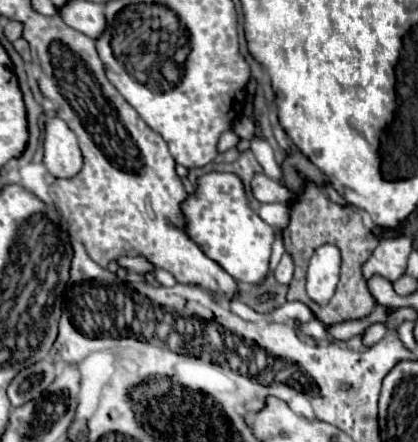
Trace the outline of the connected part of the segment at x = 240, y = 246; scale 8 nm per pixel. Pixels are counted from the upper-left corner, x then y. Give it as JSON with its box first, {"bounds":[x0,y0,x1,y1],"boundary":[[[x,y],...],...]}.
{"bounds":[181,171,275,283],"boundary":[[[219,171],[201,175],[195,191],[181,203],[181,213],[185,217],[185,233],[191,241],[195,241],[201,251],[219,263],[235,281],[257,283],[269,273],[275,231],[251,209],[239,175]]]}

